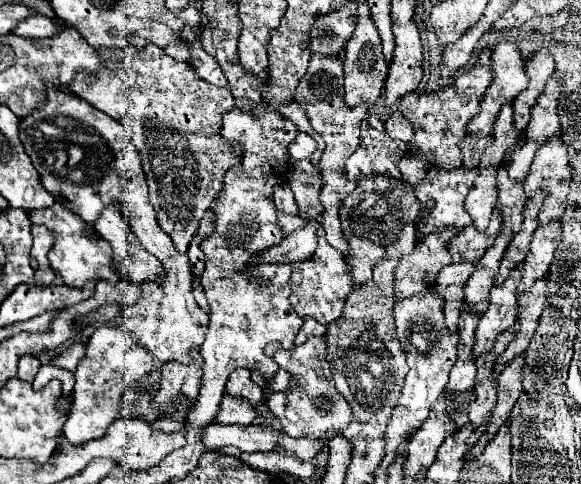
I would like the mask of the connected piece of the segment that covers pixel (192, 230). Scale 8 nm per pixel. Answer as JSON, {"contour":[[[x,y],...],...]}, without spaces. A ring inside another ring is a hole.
{"contour":[[[147,45],[141,51],[129,47],[99,49],[99,55],[105,59],[105,67],[101,69],[99,77],[75,79],[71,83],[71,91],[77,97],[89,101],[99,111],[131,127],[133,145],[139,149],[143,159],[143,171],[149,183],[149,199],[157,213],[159,227],[173,239],[179,253],[187,253],[187,247],[199,229],[201,217],[223,189],[225,171],[241,163],[241,145],[229,143],[219,135],[223,113],[235,105],[233,95],[229,87],[215,87],[199,79],[189,63],[169,57],[155,45]]]}

